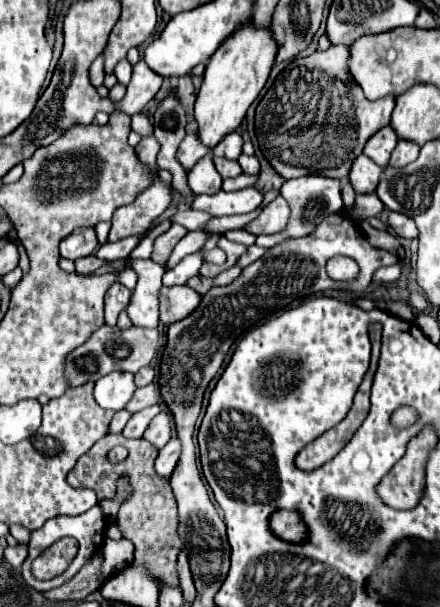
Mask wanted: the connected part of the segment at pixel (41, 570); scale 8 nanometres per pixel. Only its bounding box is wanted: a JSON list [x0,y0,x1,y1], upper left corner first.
[32,537,78,580]

